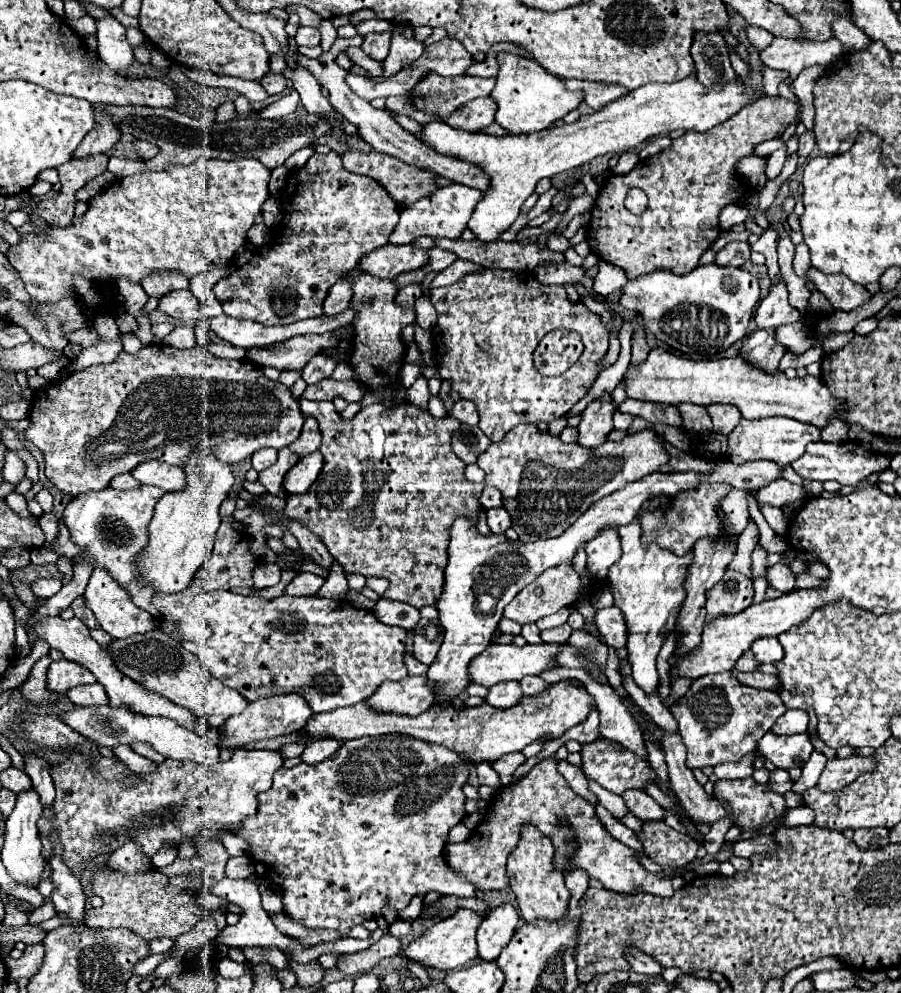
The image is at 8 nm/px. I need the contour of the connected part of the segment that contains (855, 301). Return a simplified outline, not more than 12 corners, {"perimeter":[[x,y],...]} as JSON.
{"perimeter":[[810,267],[806,279],[834,309],[852,311],[872,297],[844,275]]}

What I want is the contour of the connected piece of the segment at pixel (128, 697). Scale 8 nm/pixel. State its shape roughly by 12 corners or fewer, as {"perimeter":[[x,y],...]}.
{"perimeter":[[80,619],[38,623],[38,637],[84,665],[112,707],[174,719],[196,731],[196,715],[124,677]]}

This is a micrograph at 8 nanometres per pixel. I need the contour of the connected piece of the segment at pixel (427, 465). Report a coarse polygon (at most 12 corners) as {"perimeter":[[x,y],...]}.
{"perimeter":[[300,399],[326,463],[284,513],[418,609],[484,485],[454,417]]}

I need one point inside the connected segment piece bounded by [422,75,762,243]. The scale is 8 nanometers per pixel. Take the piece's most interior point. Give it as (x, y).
(515, 163)

